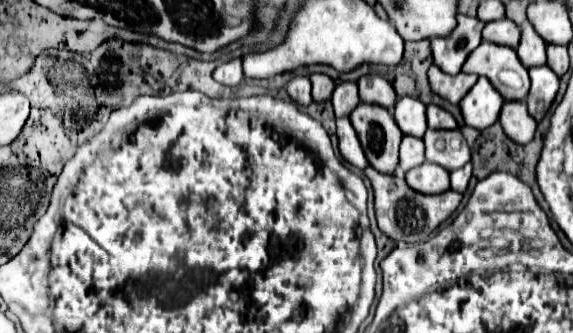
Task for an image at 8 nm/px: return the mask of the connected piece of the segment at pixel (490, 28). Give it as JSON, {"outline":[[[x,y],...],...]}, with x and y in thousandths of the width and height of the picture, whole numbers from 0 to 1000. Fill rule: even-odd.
{"outline":[[[888,54],[860,60],[860,66],[850,66],[843,78],[843,120],[857,120],[860,132],[885,132],[888,144],[902,144],[906,84]]]}

